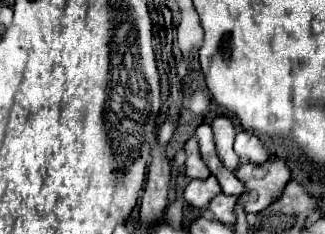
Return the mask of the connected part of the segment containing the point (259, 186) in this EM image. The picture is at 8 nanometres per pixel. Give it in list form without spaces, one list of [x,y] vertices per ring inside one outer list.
[[[273,159],[259,165],[241,165],[235,173],[243,185],[245,193],[239,197],[239,203],[245,205],[247,213],[259,213],[271,201],[279,199],[279,193],[283,193],[283,185],[291,179],[291,169],[285,159]]]

